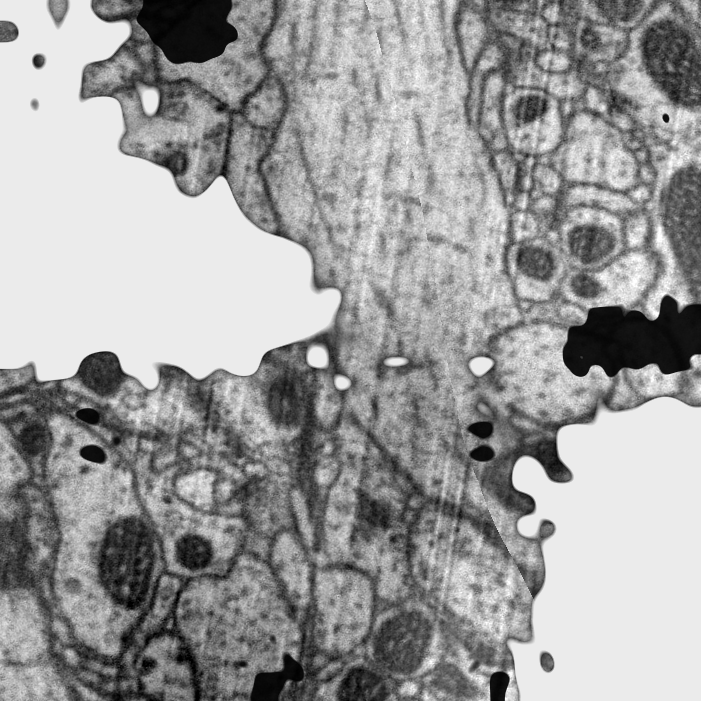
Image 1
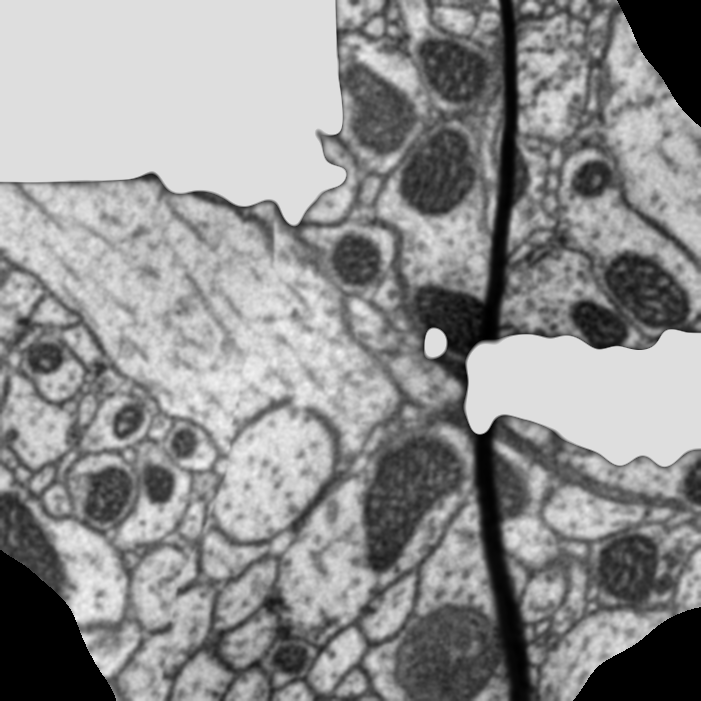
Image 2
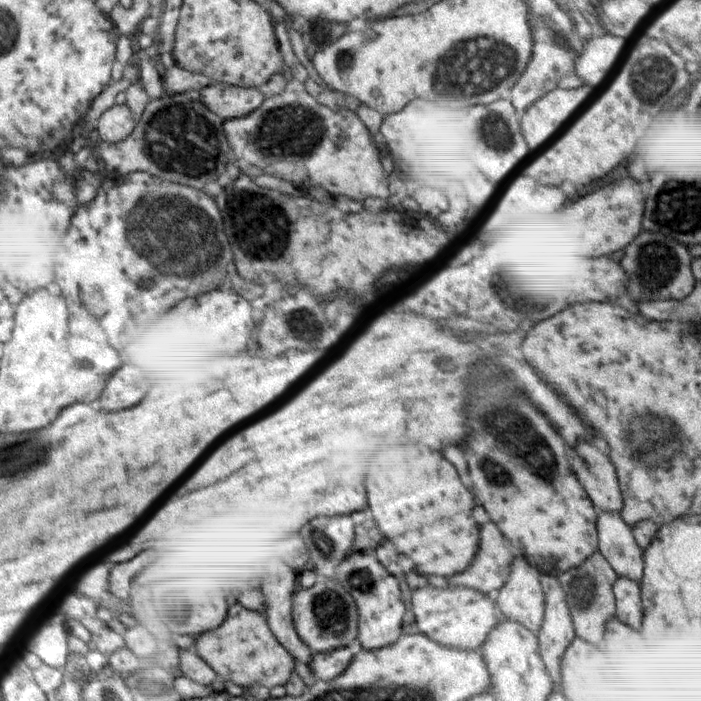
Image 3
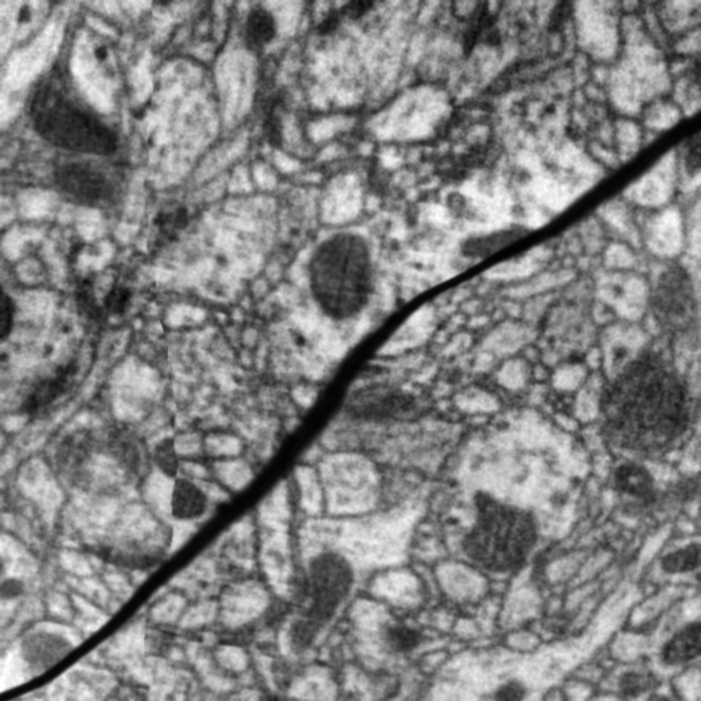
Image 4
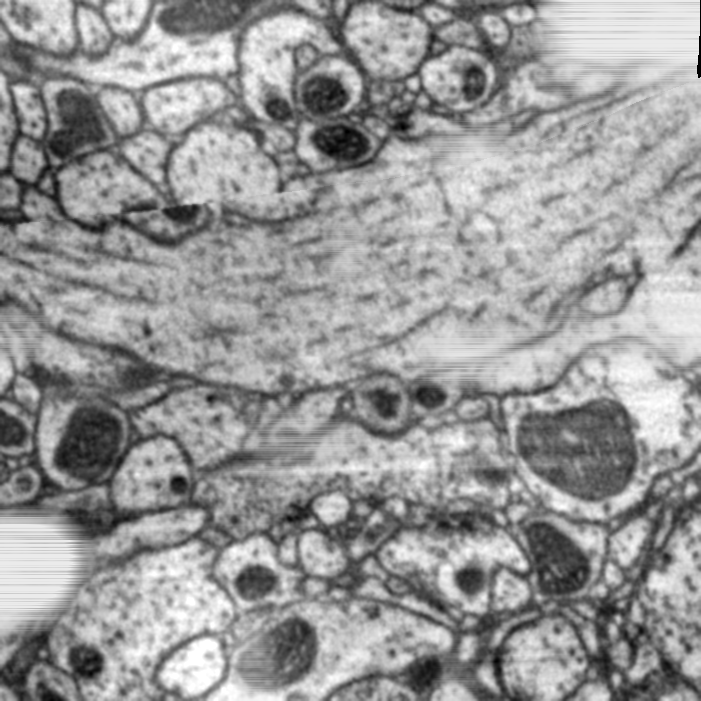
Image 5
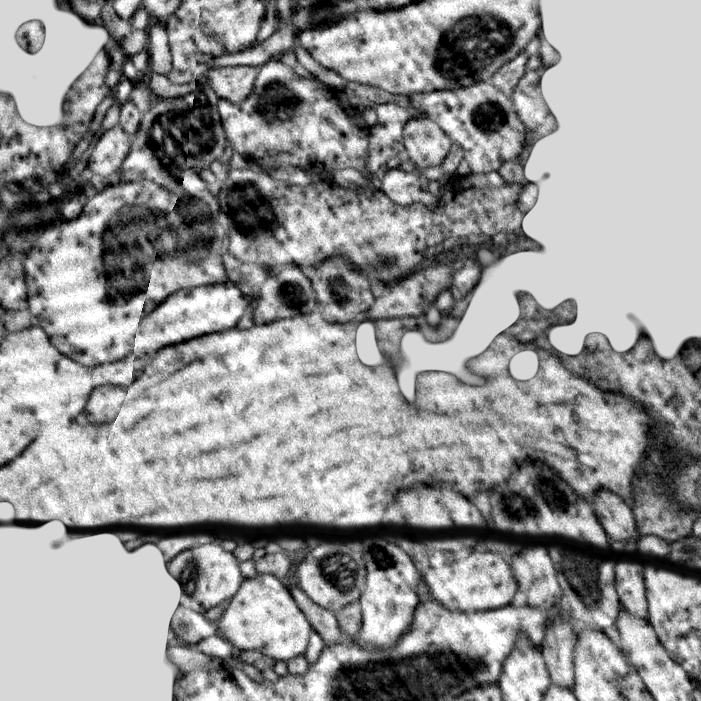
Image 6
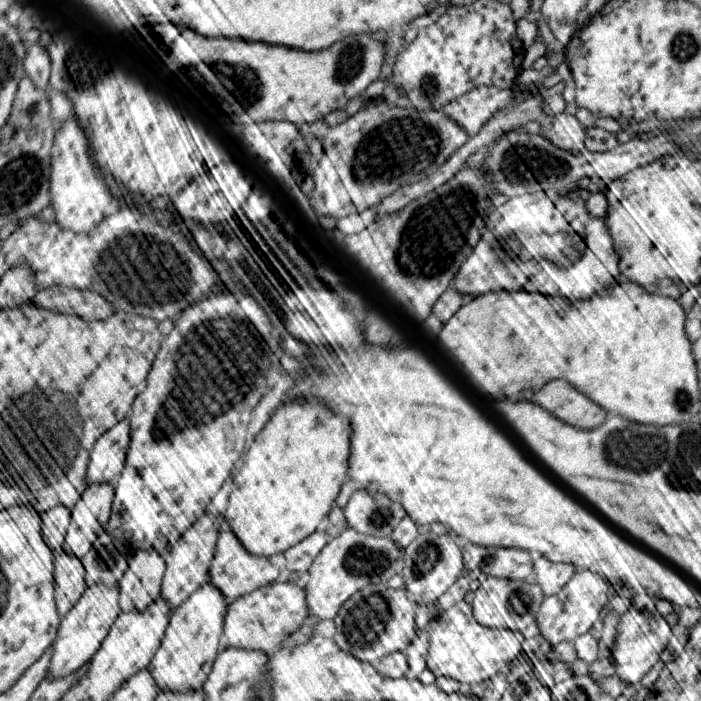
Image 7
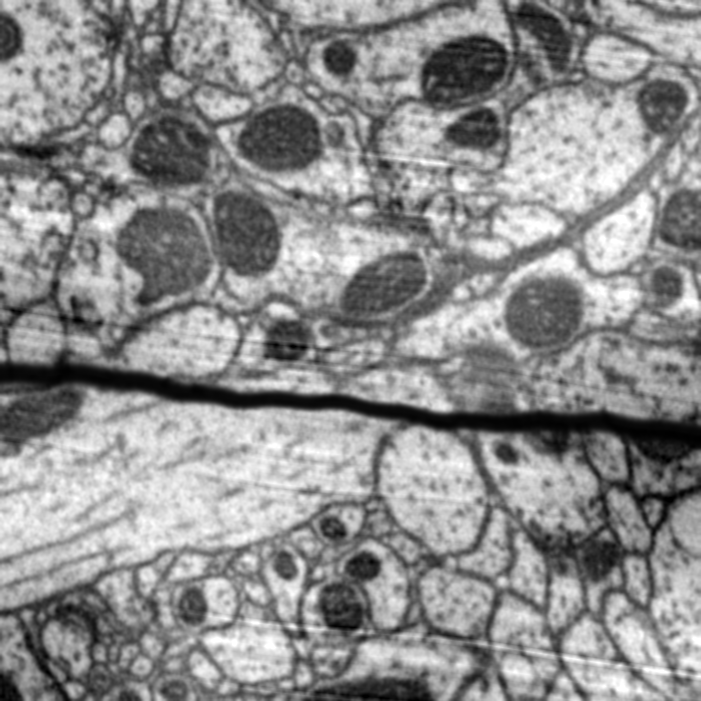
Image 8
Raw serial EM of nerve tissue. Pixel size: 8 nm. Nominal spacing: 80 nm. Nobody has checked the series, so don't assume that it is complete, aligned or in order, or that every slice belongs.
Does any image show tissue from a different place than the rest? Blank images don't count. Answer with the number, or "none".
4

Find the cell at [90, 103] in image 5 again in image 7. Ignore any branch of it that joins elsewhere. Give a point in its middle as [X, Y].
[105, 562]

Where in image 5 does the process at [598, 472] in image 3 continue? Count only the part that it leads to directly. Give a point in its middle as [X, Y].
[41, 210]

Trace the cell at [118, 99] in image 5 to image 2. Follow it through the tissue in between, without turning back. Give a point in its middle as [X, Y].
[237, 602]

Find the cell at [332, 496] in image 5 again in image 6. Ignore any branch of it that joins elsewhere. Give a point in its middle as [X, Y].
[402, 187]

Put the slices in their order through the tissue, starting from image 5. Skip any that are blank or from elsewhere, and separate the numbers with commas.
5, 6, 1, 3, 8, 2, 7

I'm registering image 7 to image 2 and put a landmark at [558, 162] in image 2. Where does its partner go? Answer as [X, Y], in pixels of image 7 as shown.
[380, 82]

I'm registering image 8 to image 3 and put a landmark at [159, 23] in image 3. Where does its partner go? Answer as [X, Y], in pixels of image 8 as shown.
[156, 26]

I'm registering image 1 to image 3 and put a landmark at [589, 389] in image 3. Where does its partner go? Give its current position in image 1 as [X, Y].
[491, 537]

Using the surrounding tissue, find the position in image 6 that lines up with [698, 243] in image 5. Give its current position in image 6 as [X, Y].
[9, 447]

